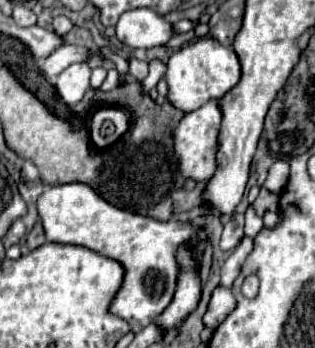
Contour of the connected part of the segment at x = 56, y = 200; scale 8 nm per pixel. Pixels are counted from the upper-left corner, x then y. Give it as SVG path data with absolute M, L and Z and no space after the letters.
M82 182L46 188L46 192L38 198L38 214L48 242L86 246L102 256L118 260L126 268L124 284L116 294L110 312L124 318L134 332L140 332L144 326L154 322L172 302L180 274L176 252L180 246L190 244L196 236L190 222L180 222L178 218L162 222L116 208Z

